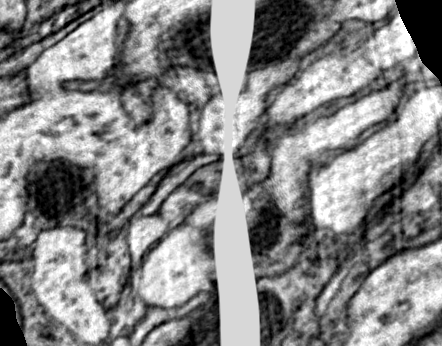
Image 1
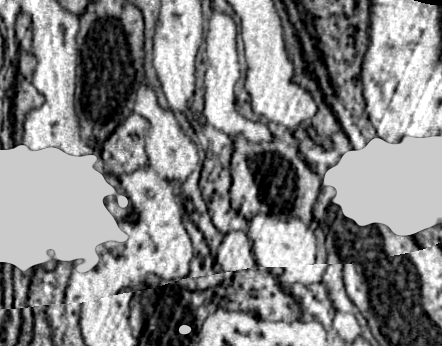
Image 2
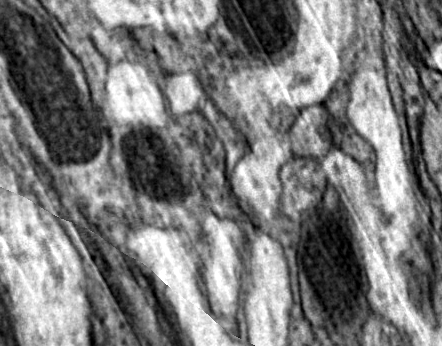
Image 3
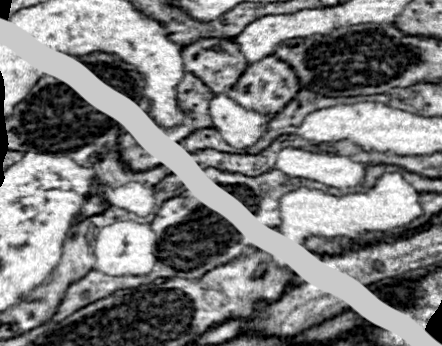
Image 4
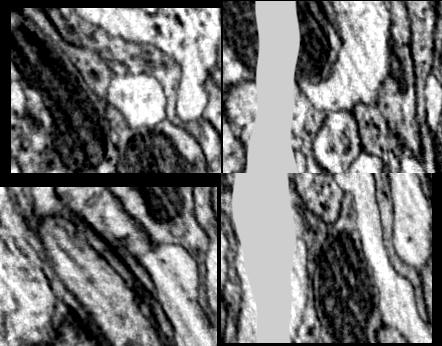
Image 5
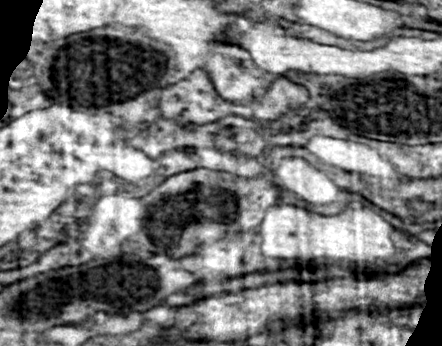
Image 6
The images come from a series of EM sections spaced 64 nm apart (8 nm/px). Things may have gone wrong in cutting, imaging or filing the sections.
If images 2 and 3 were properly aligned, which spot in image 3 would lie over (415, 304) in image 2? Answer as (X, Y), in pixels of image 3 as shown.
(11, 61)

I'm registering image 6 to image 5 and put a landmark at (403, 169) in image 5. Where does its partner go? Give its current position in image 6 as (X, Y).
(279, 13)

